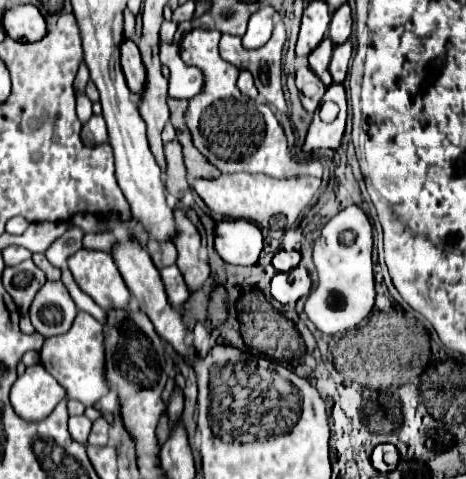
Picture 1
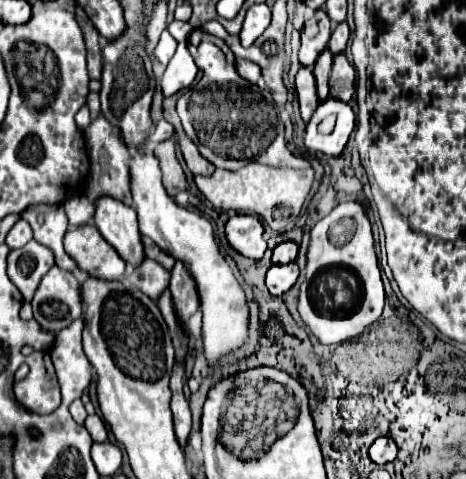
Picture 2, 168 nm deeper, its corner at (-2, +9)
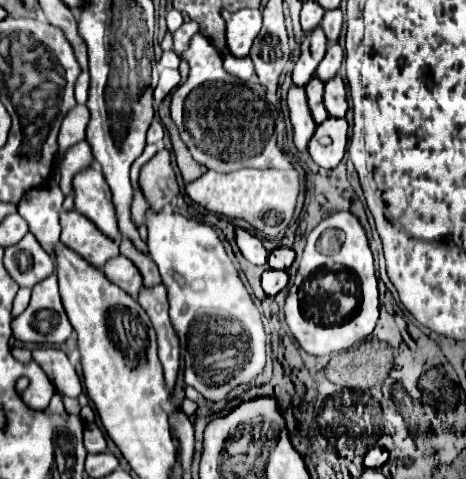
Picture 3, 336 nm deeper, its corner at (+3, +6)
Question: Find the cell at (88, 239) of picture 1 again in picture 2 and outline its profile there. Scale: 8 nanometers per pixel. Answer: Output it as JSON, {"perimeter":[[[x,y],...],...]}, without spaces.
{"perimeter":[[[77,195],[65,201],[65,211],[69,217],[69,227],[79,227],[91,221],[93,217],[93,203],[85,195]]]}

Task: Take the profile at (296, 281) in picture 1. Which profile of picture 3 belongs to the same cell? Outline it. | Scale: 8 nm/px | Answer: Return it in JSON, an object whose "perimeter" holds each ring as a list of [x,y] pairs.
{"perimeter":[[[266,270],[262,274],[262,288],[268,296],[276,296],[288,284],[288,272],[284,270]]]}

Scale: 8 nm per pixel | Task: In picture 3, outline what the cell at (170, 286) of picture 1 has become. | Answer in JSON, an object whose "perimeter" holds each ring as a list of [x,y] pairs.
{"perimeter":[[[118,256],[114,260],[108,260],[106,266],[104,266],[104,274],[116,282],[124,292],[128,292],[130,296],[138,296],[140,288],[144,286],[142,282],[142,274],[136,270],[136,266],[124,258],[124,256]]]}

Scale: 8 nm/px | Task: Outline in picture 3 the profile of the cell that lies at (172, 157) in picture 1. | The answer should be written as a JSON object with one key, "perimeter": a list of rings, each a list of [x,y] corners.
{"perimeter":[[[164,148],[150,158],[140,170],[140,188],[152,210],[162,210],[178,196],[180,188],[170,164],[170,152]]]}

